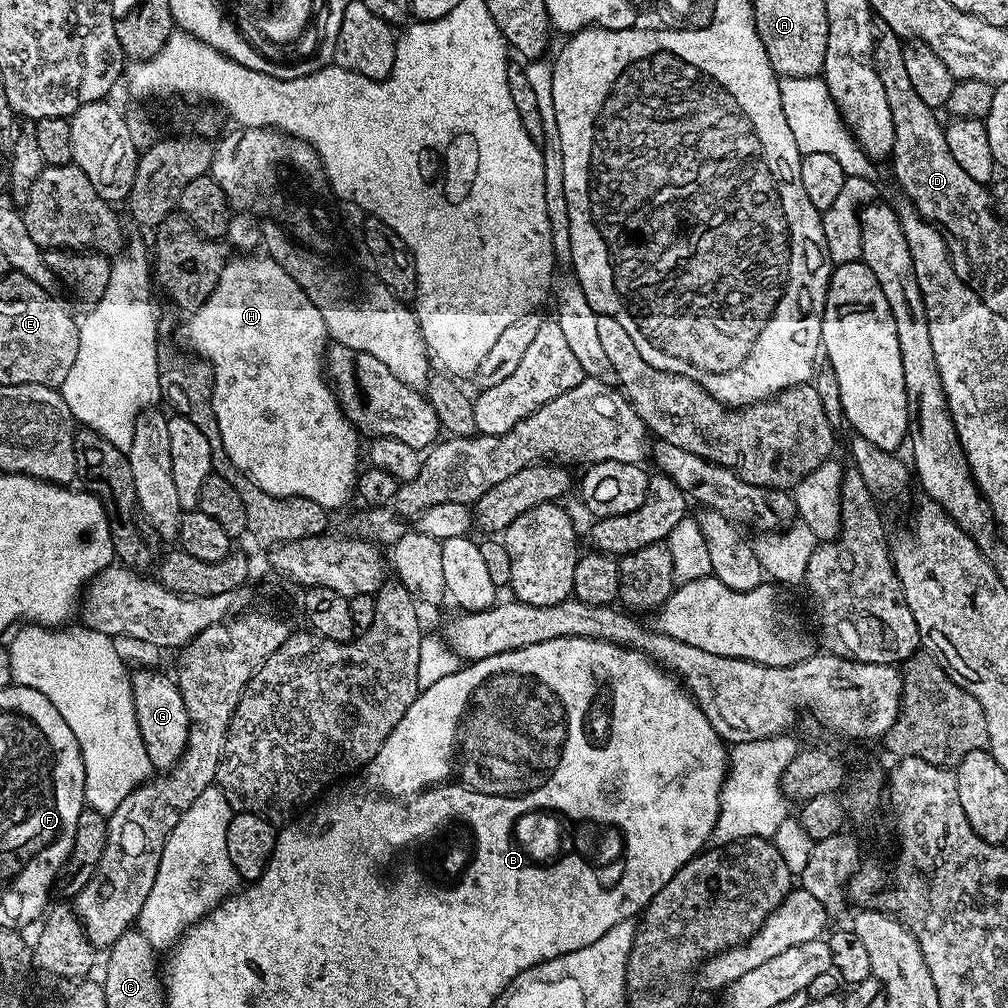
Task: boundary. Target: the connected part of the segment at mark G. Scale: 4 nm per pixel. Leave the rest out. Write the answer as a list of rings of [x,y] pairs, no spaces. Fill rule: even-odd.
[[[140,668],[131,673],[132,693],[134,694],[134,714],[138,718],[138,730],[146,746],[146,758],[150,758],[153,769],[163,774],[182,758],[190,734],[190,718],[186,714],[186,702],[182,702],[180,687],[175,679],[164,672],[151,672]]]

